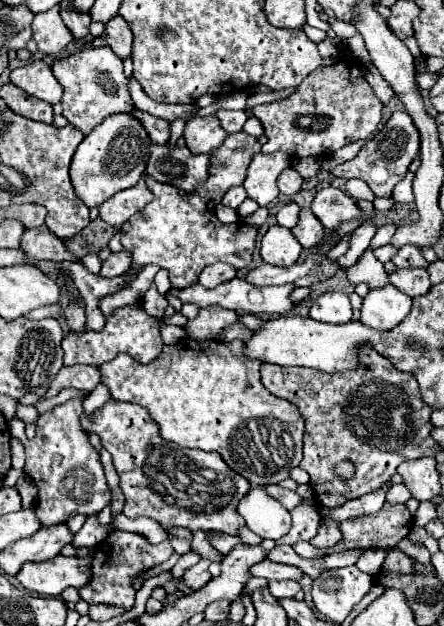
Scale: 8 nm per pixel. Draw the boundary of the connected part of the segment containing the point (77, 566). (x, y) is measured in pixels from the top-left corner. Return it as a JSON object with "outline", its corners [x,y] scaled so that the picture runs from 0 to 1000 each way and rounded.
{"outline":[[[131,885],[117,895],[99,898],[59,898],[45,914],[36,917],[36,927],[72,946],[131,952],[144,939],[167,936],[185,939],[203,920],[207,888],[198,891],[167,891],[167,888],[140,888]]]}

